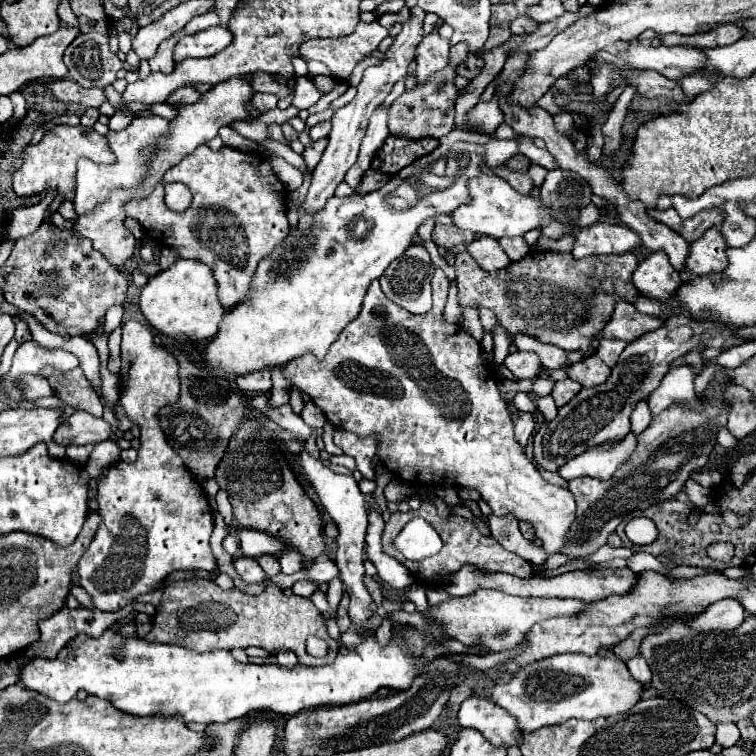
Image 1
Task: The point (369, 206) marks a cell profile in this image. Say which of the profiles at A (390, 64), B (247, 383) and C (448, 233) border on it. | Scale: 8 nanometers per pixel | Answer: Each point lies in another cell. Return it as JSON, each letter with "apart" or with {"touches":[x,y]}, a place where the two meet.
{"A":{"touches":[317,211]},"B":{"touches":[252,371]},"C":{"touches":[441,215]}}

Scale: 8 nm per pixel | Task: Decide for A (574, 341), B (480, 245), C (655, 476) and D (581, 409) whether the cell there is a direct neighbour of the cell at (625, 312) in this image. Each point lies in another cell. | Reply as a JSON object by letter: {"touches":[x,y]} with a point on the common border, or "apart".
{"A":{"touches":[608,319]},"B":"apart","C":"apart","D":{"touches":[646,332]}}

